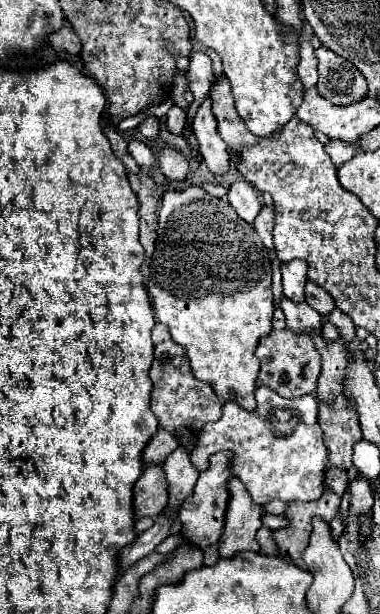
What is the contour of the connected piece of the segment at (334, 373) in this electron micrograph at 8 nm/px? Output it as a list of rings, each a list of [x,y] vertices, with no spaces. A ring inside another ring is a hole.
[[[309,334],[313,344],[317,346],[321,360],[323,360],[323,370],[317,382],[317,400],[321,402],[333,402],[333,394],[343,394],[343,376],[345,376],[345,366],[347,366],[347,354],[341,350],[341,342],[327,342],[321,334]]]

